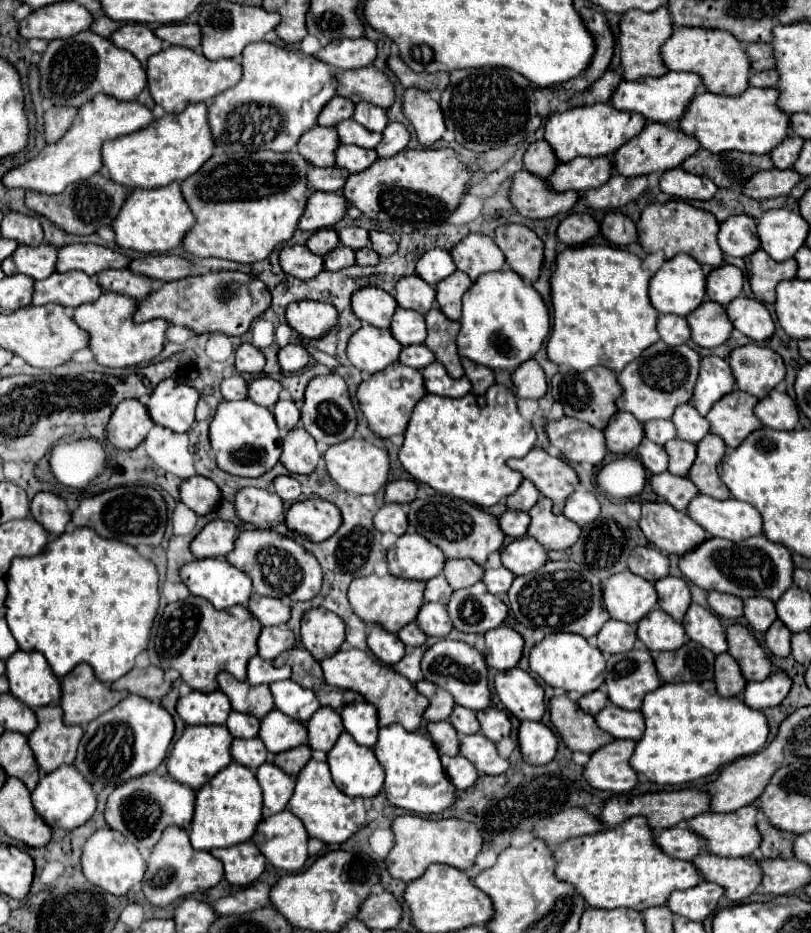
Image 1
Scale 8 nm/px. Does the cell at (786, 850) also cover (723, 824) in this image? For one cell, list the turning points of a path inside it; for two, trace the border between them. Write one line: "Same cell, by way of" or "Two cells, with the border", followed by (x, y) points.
Two cells, with the border (757, 853), (761, 841), (760, 832), (756, 827), (757, 816), (759, 815), (759, 812)

